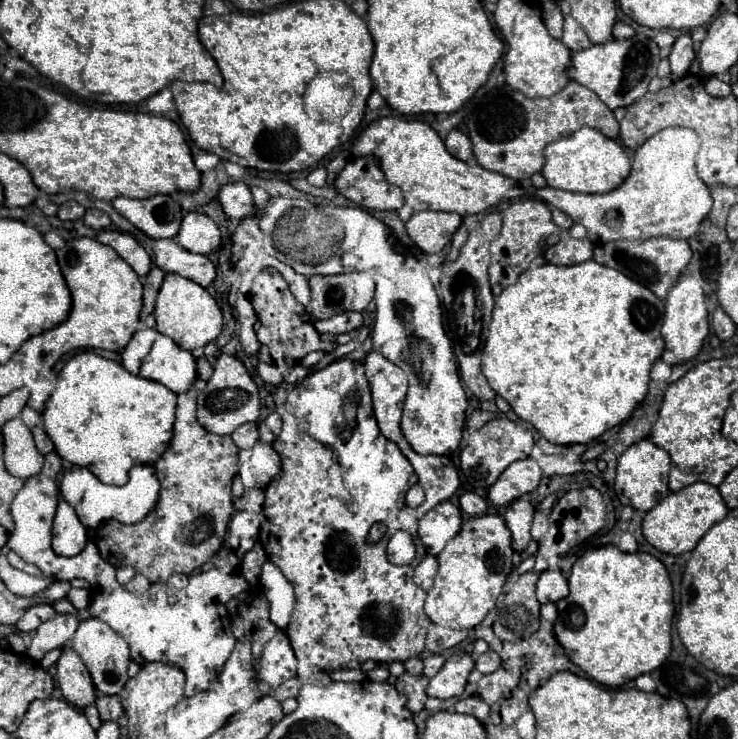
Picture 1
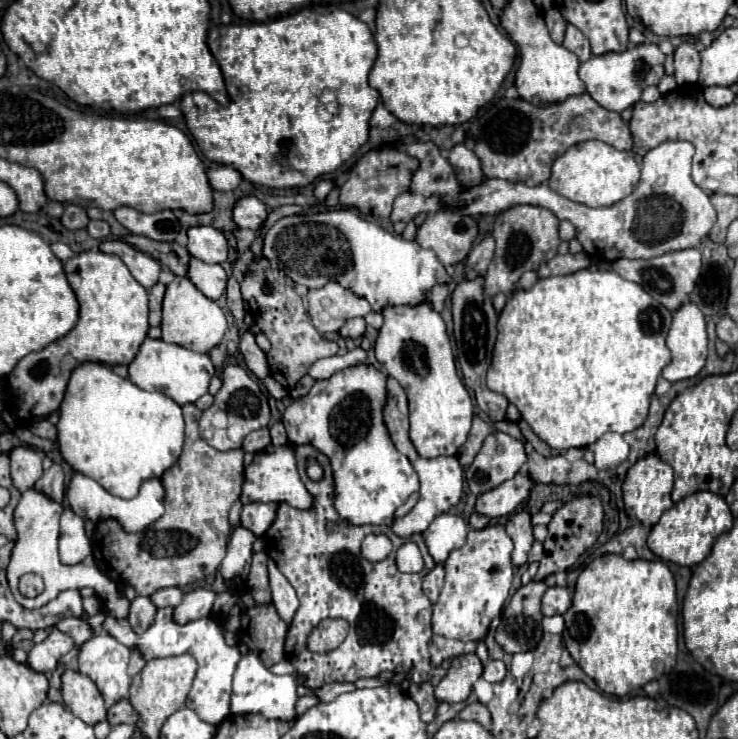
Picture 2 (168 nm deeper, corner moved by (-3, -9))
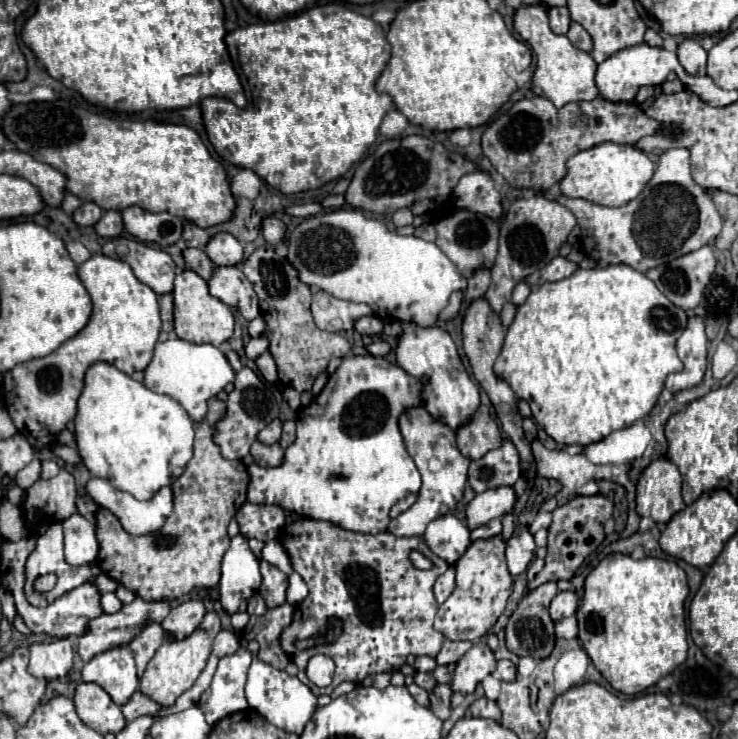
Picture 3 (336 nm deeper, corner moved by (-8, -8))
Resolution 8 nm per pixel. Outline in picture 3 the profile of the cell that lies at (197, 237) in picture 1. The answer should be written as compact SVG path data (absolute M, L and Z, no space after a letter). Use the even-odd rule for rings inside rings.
M226 232L216 234L208 246L206 246L206 254L208 258L216 264L216 266L236 266L242 262L244 258L244 250L242 244Z

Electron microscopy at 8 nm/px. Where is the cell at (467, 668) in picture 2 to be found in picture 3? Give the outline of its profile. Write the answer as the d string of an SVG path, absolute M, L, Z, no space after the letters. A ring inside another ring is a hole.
M476 642L470 648L470 652L466 652L466 656L462 656L462 660L458 660L456 670L454 670L452 690L462 692L462 694L474 692L476 684L482 678L486 678L488 674L492 674L494 668L496 668L496 658L494 658L492 650L488 648L488 644Z

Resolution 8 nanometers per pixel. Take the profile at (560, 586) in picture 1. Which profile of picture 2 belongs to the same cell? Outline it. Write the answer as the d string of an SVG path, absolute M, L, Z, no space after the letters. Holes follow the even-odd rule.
M549 587L543 595L541 601L541 611L543 615L555 615L555 613L565 613L571 607L571 593L565 587Z

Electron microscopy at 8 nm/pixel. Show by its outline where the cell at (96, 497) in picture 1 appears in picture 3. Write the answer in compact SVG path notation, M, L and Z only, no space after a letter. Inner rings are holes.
M92 478L86 486L86 492L88 496L98 504L98 506L104 506L108 508L118 520L120 524L124 526L124 530L132 536L146 536L146 534L152 534L152 532L158 532L166 518L172 514L172 488L166 486L166 488L160 488L160 492L156 492L154 498L150 500L136 500L132 494L128 492L122 492L122 490L116 490L108 480L102 480L102 478Z

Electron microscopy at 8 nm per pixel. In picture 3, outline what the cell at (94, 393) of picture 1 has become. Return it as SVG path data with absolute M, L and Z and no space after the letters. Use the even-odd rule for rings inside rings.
M98 362L88 368L74 424L78 452L90 474L96 478L106 478L112 486L130 492L136 500L150 500L162 486L172 486L192 458L194 424L186 410L170 396L148 390L142 382L132 380L108 362Z

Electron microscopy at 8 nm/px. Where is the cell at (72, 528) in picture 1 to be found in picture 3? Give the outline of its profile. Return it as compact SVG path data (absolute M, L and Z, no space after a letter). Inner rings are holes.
M74 514L62 522L64 528L64 556L72 566L92 564L98 558L96 527L84 516Z

